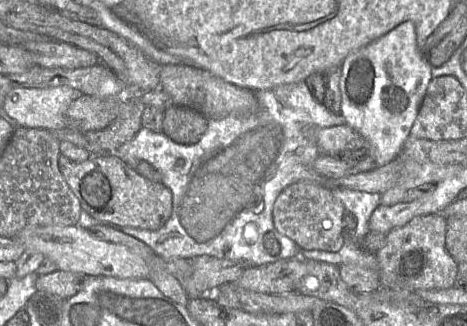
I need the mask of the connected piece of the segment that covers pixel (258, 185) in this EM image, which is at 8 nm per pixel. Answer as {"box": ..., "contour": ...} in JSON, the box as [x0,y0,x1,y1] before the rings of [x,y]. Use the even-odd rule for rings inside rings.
{"box":[77,82,345,267],"contour":[[[299,82],[293,84],[280,85],[268,90],[254,91],[256,98],[259,103],[259,111],[248,117],[225,117],[222,119],[208,119],[208,127],[198,142],[194,144],[184,145],[179,144],[167,137],[163,132],[154,132],[147,128],[142,128],[137,132],[137,134],[128,142],[119,146],[117,149],[111,151],[108,154],[114,155],[120,158],[122,161],[130,165],[137,160],[143,160],[151,164],[161,175],[162,183],[171,191],[172,194],[172,214],[168,221],[158,230],[150,231],[146,229],[133,228],[133,227],[122,227],[112,223],[100,223],[89,213],[82,209],[77,225],[82,228],[90,228],[94,225],[105,225],[111,227],[114,230],[120,231],[126,235],[129,235],[142,243],[149,246],[157,255],[159,255],[164,260],[184,258],[190,259],[196,256],[211,256],[221,259],[228,259],[238,263],[243,263],[248,265],[248,267],[262,266],[268,263],[275,262],[279,259],[288,259],[293,256],[300,256],[300,252],[303,249],[289,237],[281,234],[275,228],[273,224],[273,205],[278,197],[278,195],[289,185],[294,184],[294,174],[303,171],[315,171],[313,169],[313,162],[321,154],[316,141],[314,139],[315,130],[318,128],[326,128],[337,125],[345,124],[345,120],[341,114],[334,114],[329,111],[324,103],[318,102],[311,94],[306,82]],[[253,223],[256,225],[257,239],[254,243],[249,243],[245,240],[243,231],[247,224]]]}

